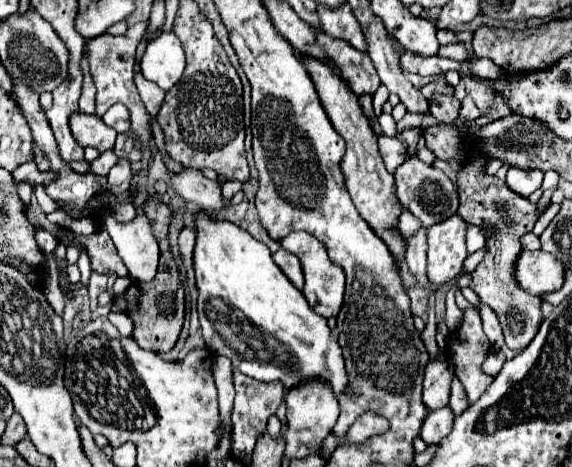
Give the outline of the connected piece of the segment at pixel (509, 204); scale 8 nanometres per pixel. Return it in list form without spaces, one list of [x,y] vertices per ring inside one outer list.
[[[468,141],[470,149],[466,153],[466,161],[458,171],[458,197],[460,197],[458,215],[468,225],[478,225],[486,231],[486,255],[474,269],[472,283],[468,287],[478,295],[482,303],[490,305],[496,311],[504,331],[506,345],[514,351],[522,351],[534,339],[542,323],[542,299],[522,291],[516,283],[514,271],[516,261],[522,253],[520,237],[534,229],[534,223],[544,213],[544,209],[540,209],[536,203],[530,203],[526,197],[516,195],[506,185],[506,181],[488,175],[484,171],[484,167],[488,165],[488,155],[472,147],[472,143],[476,141]]]

